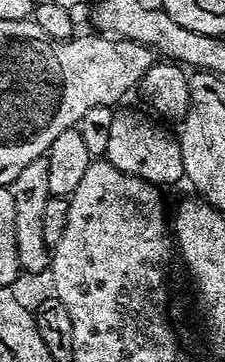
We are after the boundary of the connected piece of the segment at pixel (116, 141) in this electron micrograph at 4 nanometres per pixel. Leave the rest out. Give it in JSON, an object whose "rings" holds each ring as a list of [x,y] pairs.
{"rings":[[[123,112],[112,115],[111,129],[105,149],[106,159],[123,172],[140,176],[148,183],[164,186],[170,180],[183,176],[181,146],[174,135],[171,136],[150,115],[142,116],[139,112]]]}

